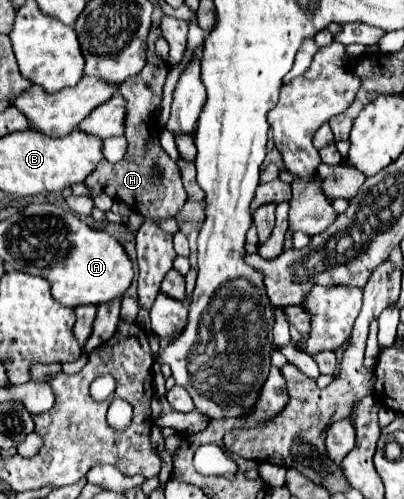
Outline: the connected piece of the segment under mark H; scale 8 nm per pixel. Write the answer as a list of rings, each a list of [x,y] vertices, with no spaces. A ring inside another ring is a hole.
[[[152,29],[152,33],[148,35],[148,49],[146,49],[146,55],[148,55],[148,61],[144,65],[144,69],[140,71],[140,75],[128,79],[128,83],[122,83],[120,85],[120,93],[122,97],[126,99],[126,119],[124,119],[124,137],[128,139],[128,151],[126,151],[126,157],[114,165],[96,165],[96,169],[88,175],[86,179],[86,185],[92,189],[92,195],[90,197],[96,197],[98,193],[106,193],[110,195],[112,199],[118,199],[118,201],[124,201],[128,207],[136,209],[140,207],[140,211],[144,213],[146,219],[166,219],[166,217],[176,217],[178,211],[184,207],[186,203],[186,191],[182,187],[182,181],[180,181],[180,169],[178,165],[168,157],[168,153],[160,147],[160,141],[158,141],[158,127],[154,123],[154,111],[156,107],[160,105],[162,101],[162,89],[164,89],[164,81],[166,81],[166,61],[158,59],[156,53],[154,53],[154,41],[156,37],[160,37],[160,31],[158,29]],[[154,169],[158,169],[158,175],[160,175],[160,185],[154,183]]]

